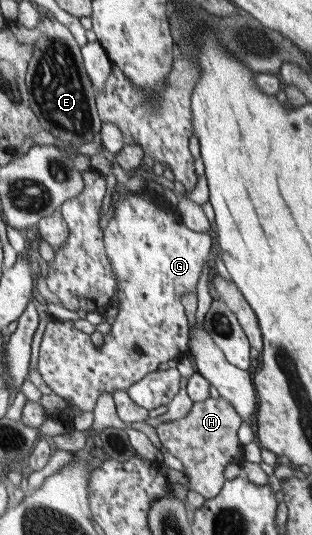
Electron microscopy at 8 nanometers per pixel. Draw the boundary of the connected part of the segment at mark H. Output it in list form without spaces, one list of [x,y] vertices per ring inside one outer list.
[[[219,396],[193,404],[185,418],[164,422],[156,428],[162,448],[176,457],[184,466],[184,474],[189,478],[190,490],[207,499],[213,499],[226,482],[224,471],[234,463],[242,463],[244,450],[238,441],[241,417],[238,412]]]

